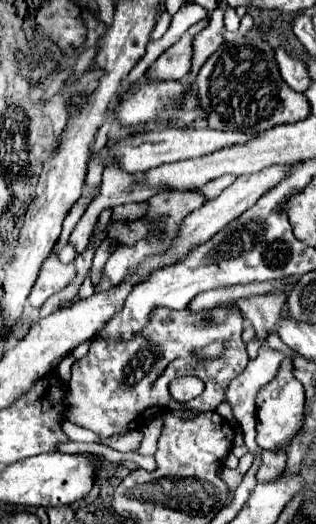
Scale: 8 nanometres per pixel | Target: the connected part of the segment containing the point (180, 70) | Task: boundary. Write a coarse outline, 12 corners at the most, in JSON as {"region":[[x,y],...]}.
{"region":[[193,24],[147,70],[149,80],[177,78],[191,70],[193,38],[209,24]]}

